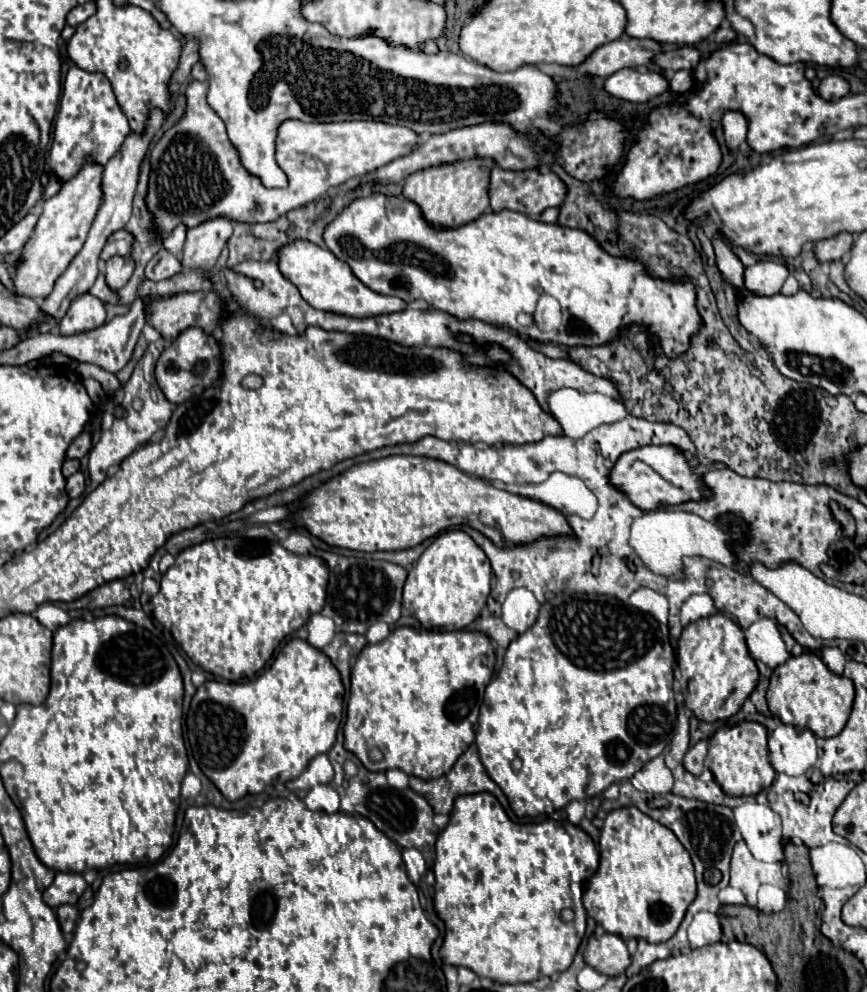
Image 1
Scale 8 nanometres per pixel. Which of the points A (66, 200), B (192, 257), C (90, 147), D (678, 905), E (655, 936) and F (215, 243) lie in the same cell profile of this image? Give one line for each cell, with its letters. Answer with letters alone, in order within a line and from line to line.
A
B F
C
D E

